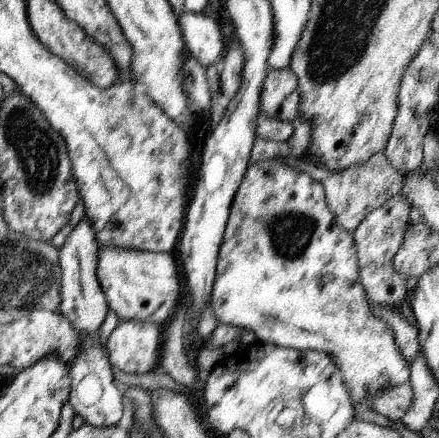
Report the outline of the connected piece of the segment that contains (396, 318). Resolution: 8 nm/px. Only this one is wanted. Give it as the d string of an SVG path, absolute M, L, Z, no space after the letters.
M373 305L372 312L386 321L395 333L396 343L400 347L402 355L412 364L414 358L419 354L421 345L419 342L419 329L415 322L408 321L401 310L381 305Z

